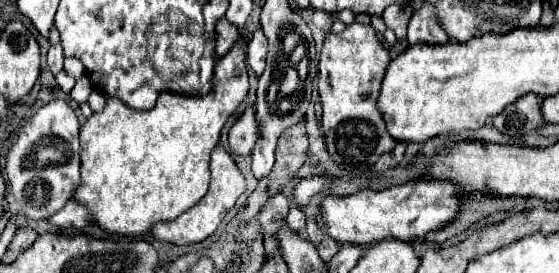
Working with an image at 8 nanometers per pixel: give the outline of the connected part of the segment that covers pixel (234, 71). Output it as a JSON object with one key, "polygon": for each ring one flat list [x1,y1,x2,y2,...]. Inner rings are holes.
{"polygon":[[240,40,224,58,216,62,216,76,212,92,206,96,182,96,164,92,158,96,152,110,134,110,118,98,108,98,102,112,94,112,80,130,80,186,76,186,74,202,90,210,90,224,102,228,108,234,138,238,146,234,154,224,176,220,190,206,194,206,210,184,208,160,212,148,218,144,220,130,226,120,236,112,240,102,248,94,248,70,244,64,246,44]]}

